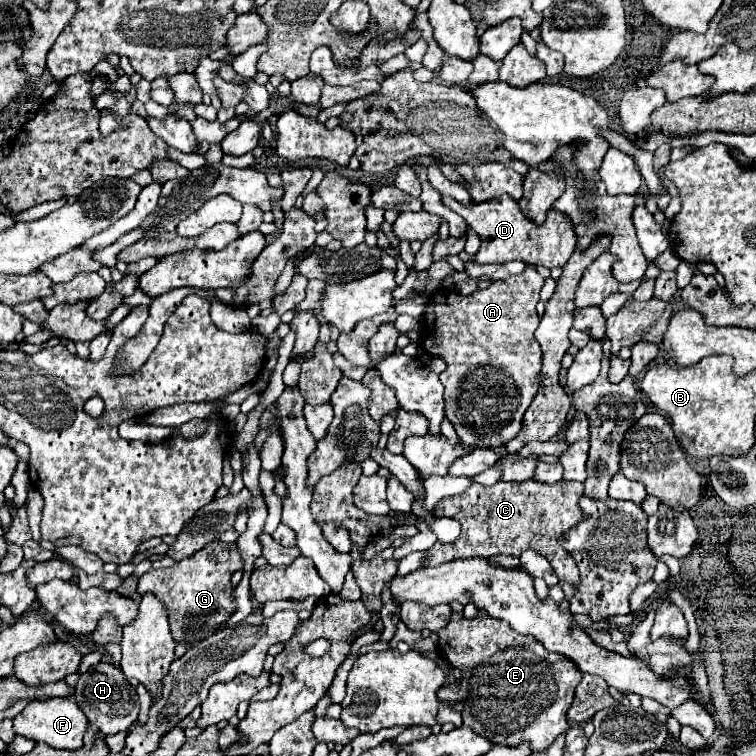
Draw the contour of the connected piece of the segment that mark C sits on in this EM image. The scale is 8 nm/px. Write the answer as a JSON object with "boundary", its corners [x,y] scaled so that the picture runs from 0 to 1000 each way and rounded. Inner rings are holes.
{"boundary":[[[705,634],[697,636],[660,636],[652,644],[639,644],[626,639],[615,652],[594,657],[578,665],[575,684],[599,684],[610,692],[610,708],[597,718],[575,718],[560,747],[581,747],[589,742],[618,739],[618,737],[655,737],[655,734],[681,734],[705,726],[724,737],[739,766],[747,766],[753,774],[761,774],[766,766],[766,753],[758,737],[739,721],[739,708],[755,700],[771,679],[766,676],[766,657],[771,655],[771,639],[763,636],[737,636],[731,642],[713,639]]]}

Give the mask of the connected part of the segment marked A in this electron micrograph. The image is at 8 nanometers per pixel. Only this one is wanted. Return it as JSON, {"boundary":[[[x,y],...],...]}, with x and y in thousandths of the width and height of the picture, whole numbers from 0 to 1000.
{"boundary":[[[694,353],[689,364],[655,372],[618,393],[602,382],[581,382],[565,396],[557,427],[560,462],[570,472],[583,472],[591,480],[591,488],[581,496],[589,512],[589,554],[602,565],[607,583],[615,591],[663,591],[689,570],[692,549],[713,517],[716,504],[713,454],[708,451],[705,440],[716,425],[708,403],[713,401],[718,374],[721,369],[710,361],[708,353]]]}

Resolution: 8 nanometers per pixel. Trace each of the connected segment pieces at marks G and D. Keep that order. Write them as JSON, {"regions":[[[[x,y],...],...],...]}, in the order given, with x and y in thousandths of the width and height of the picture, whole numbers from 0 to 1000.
{"regions":[[[[279,716],[274,718],[263,731],[258,731],[258,737],[247,737],[237,745],[231,745],[224,753],[200,753],[197,758],[192,758],[184,766],[181,782],[184,787],[192,784],[202,784],[218,803],[224,811],[224,827],[226,827],[226,837],[229,845],[234,851],[245,848],[250,853],[263,851],[269,845],[274,845],[276,840],[287,837],[292,829],[298,829],[300,819],[311,811],[311,798],[308,798],[308,774],[306,774],[306,761],[321,750],[321,737],[313,729],[311,718],[292,718],[292,716]]],[[[583,258],[583,269],[602,282],[607,282],[618,298],[634,311],[636,327],[628,337],[628,348],[671,348],[671,345],[692,345],[697,351],[718,351],[718,353],[745,353],[761,327],[761,308],[755,303],[755,292],[742,287],[729,276],[724,282],[724,292],[716,300],[702,298],[687,279],[687,269],[676,261],[663,261],[660,266],[642,266],[639,271],[615,274],[612,269],[602,266],[597,258]]]]}

